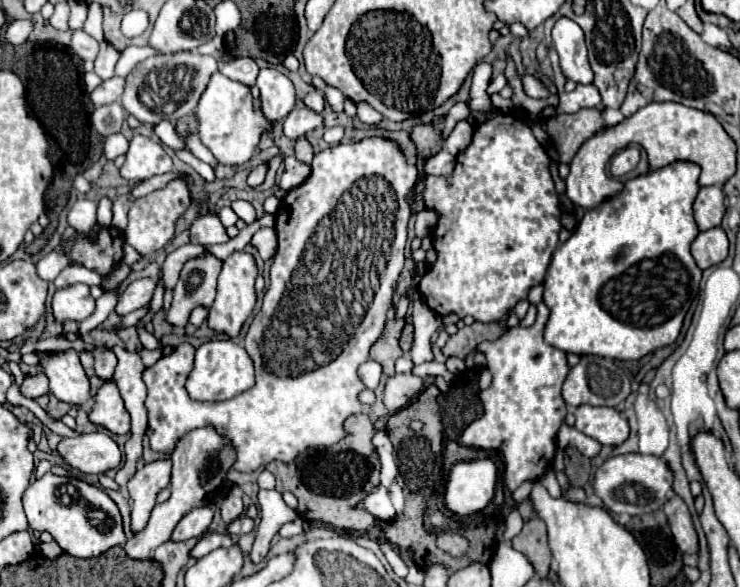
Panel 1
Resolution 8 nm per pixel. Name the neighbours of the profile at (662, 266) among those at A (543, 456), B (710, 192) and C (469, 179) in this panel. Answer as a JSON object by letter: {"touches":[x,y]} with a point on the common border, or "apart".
{"A":{"touches":[544,330]},"B":{"touches":[693,210]},"C":{"touches":[549,262]}}

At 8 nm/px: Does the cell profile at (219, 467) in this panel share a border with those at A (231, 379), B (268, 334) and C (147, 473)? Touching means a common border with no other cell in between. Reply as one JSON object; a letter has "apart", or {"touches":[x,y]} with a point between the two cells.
{"A":"apart","B":{"touches":[218,431]},"C":{"touches":[147,521]}}

